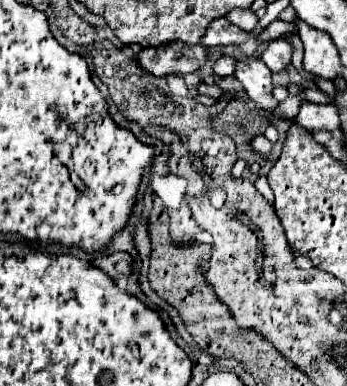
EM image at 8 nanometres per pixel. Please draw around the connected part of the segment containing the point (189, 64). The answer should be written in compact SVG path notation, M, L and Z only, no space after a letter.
M161 46L161 48L143 48L135 60L141 68L145 68L149 74L153 76L169 76L169 74L189 74L195 72L197 68L201 68L207 60L205 48L203 46L191 46L187 48L187 52L191 52L191 58L183 56L177 58L177 52L171 50L171 46Z

